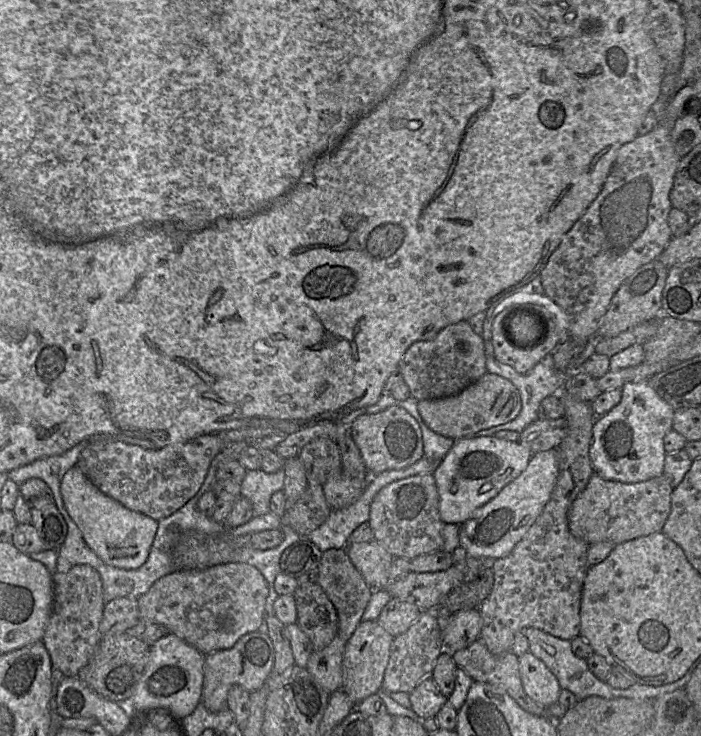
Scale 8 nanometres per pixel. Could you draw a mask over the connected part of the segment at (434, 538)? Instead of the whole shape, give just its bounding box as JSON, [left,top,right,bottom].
[369,474,444,559]

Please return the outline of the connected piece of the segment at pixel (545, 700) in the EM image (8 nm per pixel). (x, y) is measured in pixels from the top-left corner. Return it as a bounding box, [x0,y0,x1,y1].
[518,651,562,707]

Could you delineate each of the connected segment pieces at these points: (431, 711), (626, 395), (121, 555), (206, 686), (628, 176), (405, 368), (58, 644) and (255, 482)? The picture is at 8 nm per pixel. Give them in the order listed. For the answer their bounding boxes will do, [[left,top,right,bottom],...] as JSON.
[[409,677,448,719],[590,381,675,482],[60,466,158,569],[201,631,275,712],[540,121,681,355],[399,321,487,399],[42,565,104,677],[241,468,284,516]]

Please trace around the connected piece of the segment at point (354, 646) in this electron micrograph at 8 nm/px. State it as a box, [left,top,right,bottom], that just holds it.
[342,620,394,707]

